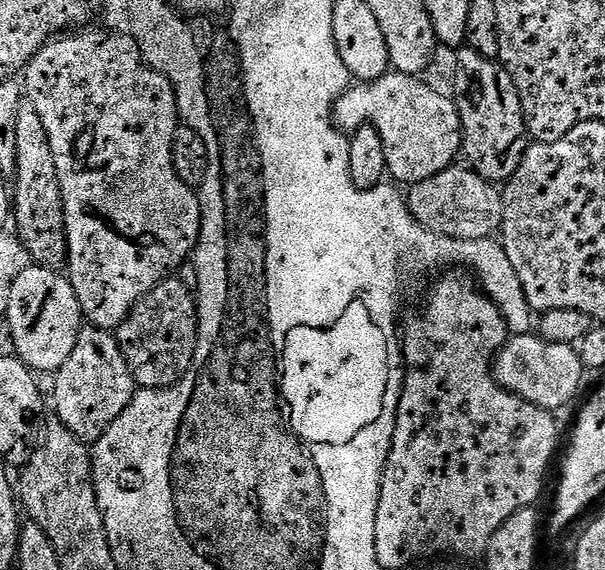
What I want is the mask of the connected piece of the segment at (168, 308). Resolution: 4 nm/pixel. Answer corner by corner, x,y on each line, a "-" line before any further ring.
169,278
158,282
158,286
147,292
130,310
130,314
120,323
119,328
115,329
114,339
120,345
120,353
131,366
138,382
179,382
191,369
200,325
196,317
196,298
189,285
187,288
182,281
176,279

